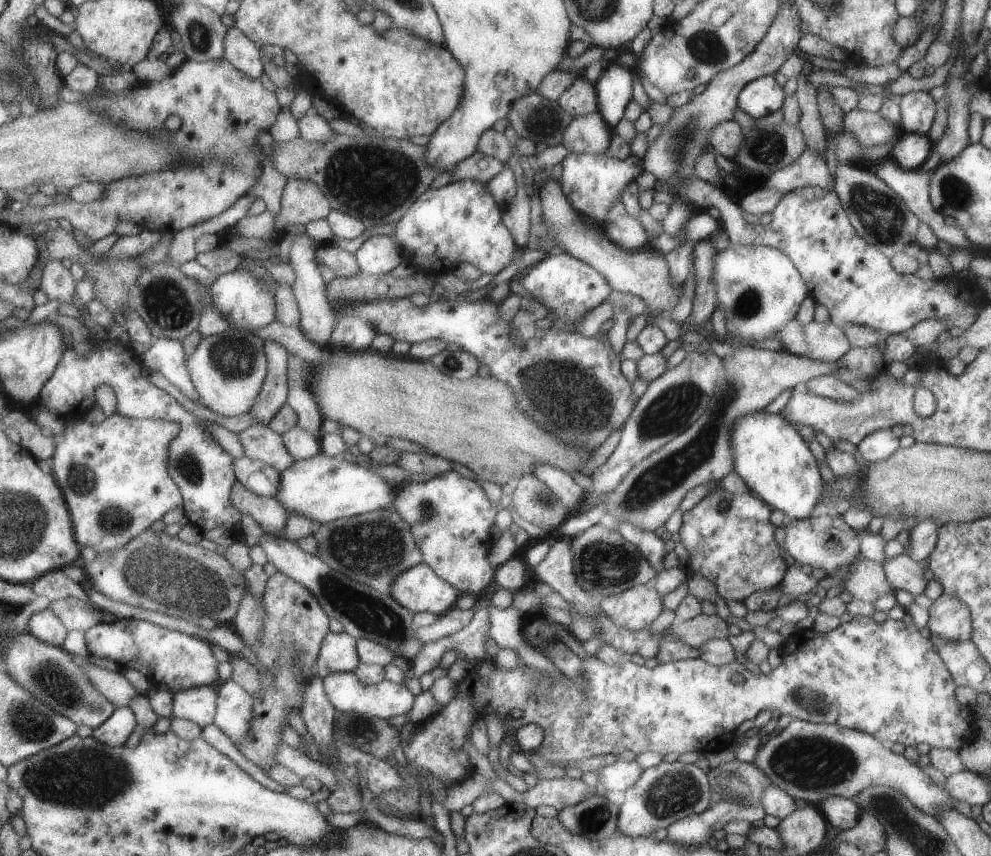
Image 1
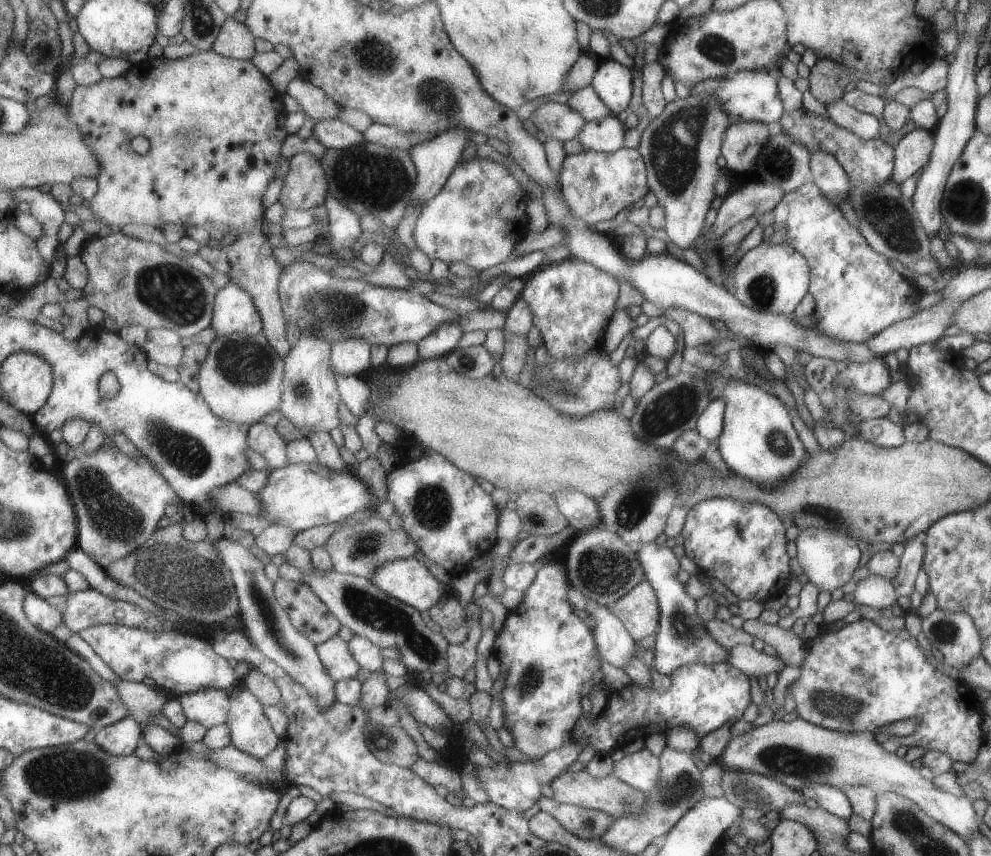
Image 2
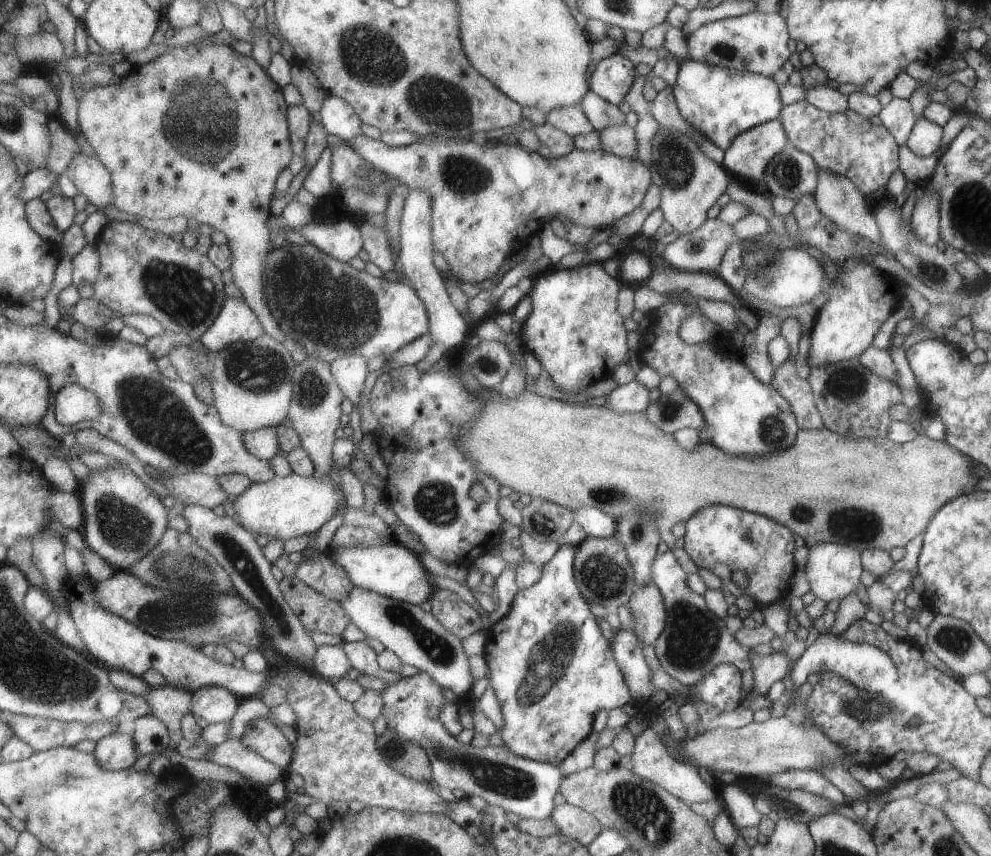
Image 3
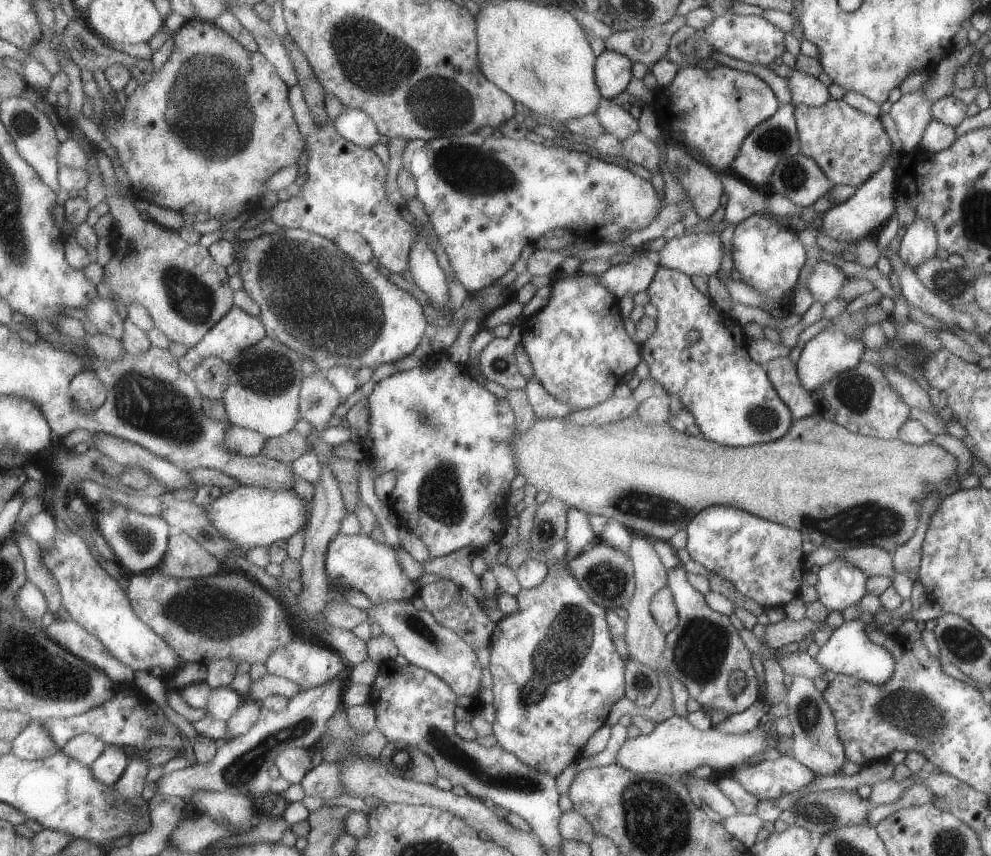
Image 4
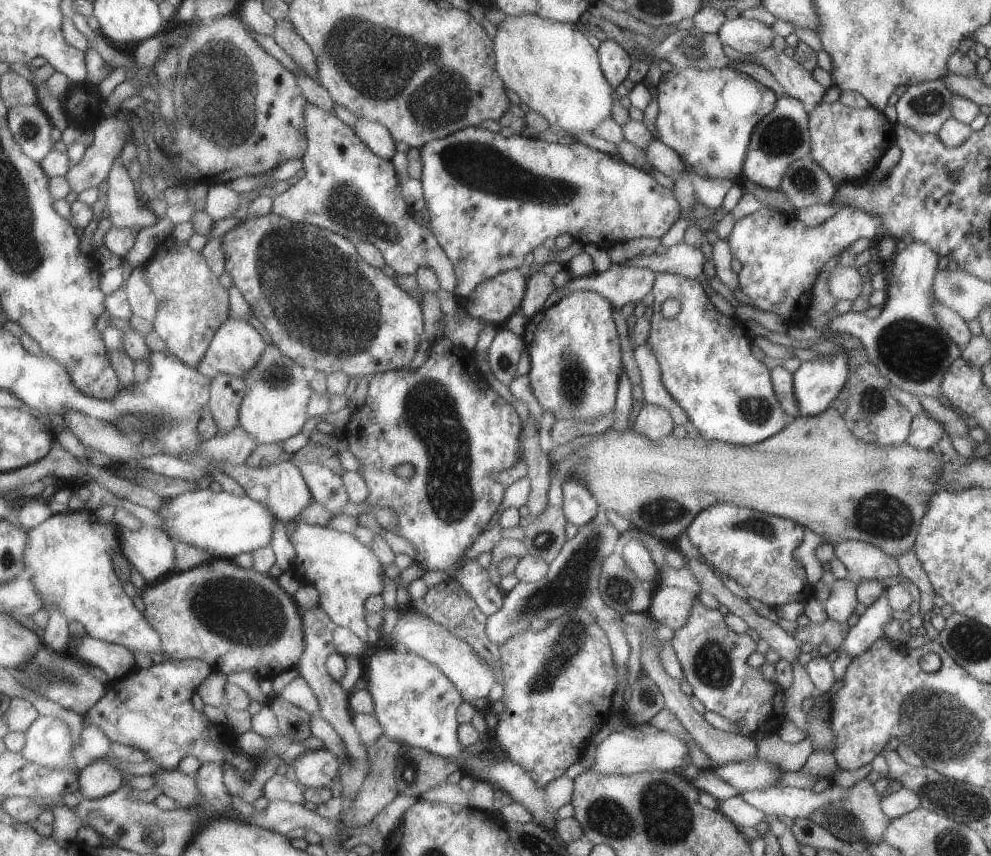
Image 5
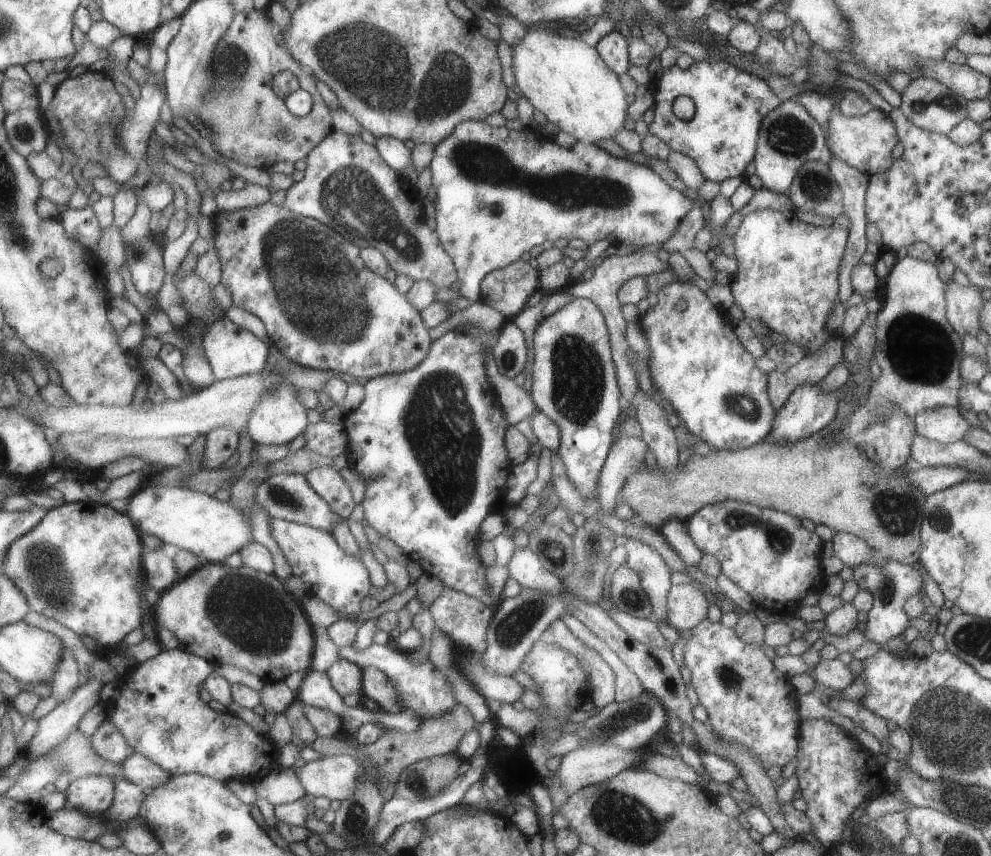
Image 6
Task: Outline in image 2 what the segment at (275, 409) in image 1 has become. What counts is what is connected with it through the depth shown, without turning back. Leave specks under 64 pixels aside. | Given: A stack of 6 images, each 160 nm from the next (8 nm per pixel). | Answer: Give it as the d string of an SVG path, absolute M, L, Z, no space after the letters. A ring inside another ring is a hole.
M211 50L199 51L175 60L163 56L154 59L149 58L146 61L133 64L125 76L112 79L104 78L101 82L91 86L79 85L74 92L69 108L73 112L73 119L86 138L87 144L90 144L102 164L102 173L98 176L100 189L89 205L98 221L109 226L112 230L133 222L152 225L158 229L161 228L161 224L173 223L182 224L181 226L185 228L200 226L206 229L207 232L212 228L217 228L224 234L233 234L237 231L238 239L226 248L231 263L229 278L234 283L242 286L254 298L255 306L259 309L259 314L262 314L264 333L267 335L269 342L275 347L275 350L285 359L292 352L293 346L288 337L288 320L284 314L280 298L280 281L282 280L284 267L275 258L274 246L264 229L266 220L263 216L266 208L264 196L270 188L271 181L275 179L275 170L277 170L277 164L279 164L279 158L281 158L281 148L283 148L285 140L289 138L289 132L287 132L288 112L285 104L283 104L283 95L284 93L277 91L277 88L269 82L267 75L263 74L254 62L226 57ZM137 136L143 136L150 142L150 148L145 154L139 154L139 152L133 150L133 138L137 138Z

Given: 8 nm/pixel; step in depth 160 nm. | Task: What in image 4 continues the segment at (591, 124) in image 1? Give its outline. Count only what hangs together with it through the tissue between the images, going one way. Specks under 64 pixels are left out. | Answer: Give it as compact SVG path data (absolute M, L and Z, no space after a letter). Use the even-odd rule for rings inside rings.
M639 130L628 139L621 141L621 155L631 164L643 166L652 175L659 173L659 158L662 153L657 149L657 143Z

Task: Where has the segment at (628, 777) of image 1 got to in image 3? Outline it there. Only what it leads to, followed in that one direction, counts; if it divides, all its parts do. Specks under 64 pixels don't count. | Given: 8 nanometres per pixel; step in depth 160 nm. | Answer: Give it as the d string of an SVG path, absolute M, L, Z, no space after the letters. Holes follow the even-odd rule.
M647 727L634 737L634 747L630 756L630 771L645 780L658 784L684 803L705 803L719 798L719 791L713 785L707 786L693 765L683 764L667 754L659 737Z

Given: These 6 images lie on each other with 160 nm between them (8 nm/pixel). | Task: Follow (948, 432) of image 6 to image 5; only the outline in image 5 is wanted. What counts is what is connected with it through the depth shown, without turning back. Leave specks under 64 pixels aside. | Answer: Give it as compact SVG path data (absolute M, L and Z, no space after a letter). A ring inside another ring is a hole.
M923 410L912 416L906 443L916 449L931 451L935 450L943 434L945 434L945 429L941 421Z

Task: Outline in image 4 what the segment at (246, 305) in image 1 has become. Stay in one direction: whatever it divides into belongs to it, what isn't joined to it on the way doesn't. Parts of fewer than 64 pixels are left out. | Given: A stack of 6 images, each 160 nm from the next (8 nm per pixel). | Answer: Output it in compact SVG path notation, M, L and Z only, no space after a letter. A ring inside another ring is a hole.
M234 306L226 317L193 349L190 349L180 358L182 369L191 374L205 360L213 359L214 356L222 358L225 362L237 361L239 356L248 348L255 346L268 336L268 329L262 321L262 317L251 316L245 310Z

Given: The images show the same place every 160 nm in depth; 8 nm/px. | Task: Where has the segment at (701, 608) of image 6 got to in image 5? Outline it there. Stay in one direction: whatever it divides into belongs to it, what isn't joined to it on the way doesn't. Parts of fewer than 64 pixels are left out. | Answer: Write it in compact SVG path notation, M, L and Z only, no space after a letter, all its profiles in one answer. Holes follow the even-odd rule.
M659 585L652 592L647 615L676 631L687 622L694 598L695 594L687 589Z

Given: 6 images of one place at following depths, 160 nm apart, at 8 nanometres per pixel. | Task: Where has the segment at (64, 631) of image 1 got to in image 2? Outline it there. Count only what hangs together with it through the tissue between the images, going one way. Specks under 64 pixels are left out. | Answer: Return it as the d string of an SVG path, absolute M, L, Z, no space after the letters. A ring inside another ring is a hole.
M33 590L25 597L24 609L31 622L50 635L64 620L64 614Z

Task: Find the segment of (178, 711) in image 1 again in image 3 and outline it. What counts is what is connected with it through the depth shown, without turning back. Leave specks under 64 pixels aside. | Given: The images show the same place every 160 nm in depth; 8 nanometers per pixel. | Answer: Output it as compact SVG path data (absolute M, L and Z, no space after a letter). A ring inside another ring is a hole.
M219 685L204 686L194 691L192 712L211 724L231 721L242 708L241 696Z

